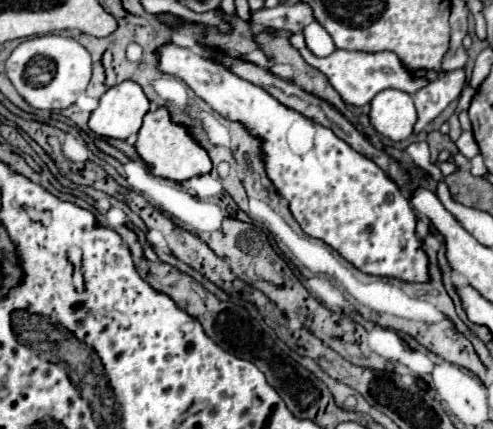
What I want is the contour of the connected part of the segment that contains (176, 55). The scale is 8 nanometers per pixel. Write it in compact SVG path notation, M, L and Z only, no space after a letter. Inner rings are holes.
M166 42L156 52L160 72L184 80L212 110L228 120L242 122L254 136L262 138L268 178L274 182L278 194L288 198L290 212L304 234L326 242L366 274L404 282L428 280L428 256L414 232L416 216L412 206L382 168L352 150L330 128L286 108L260 86L228 70L220 70L216 62L194 54L190 48Z

